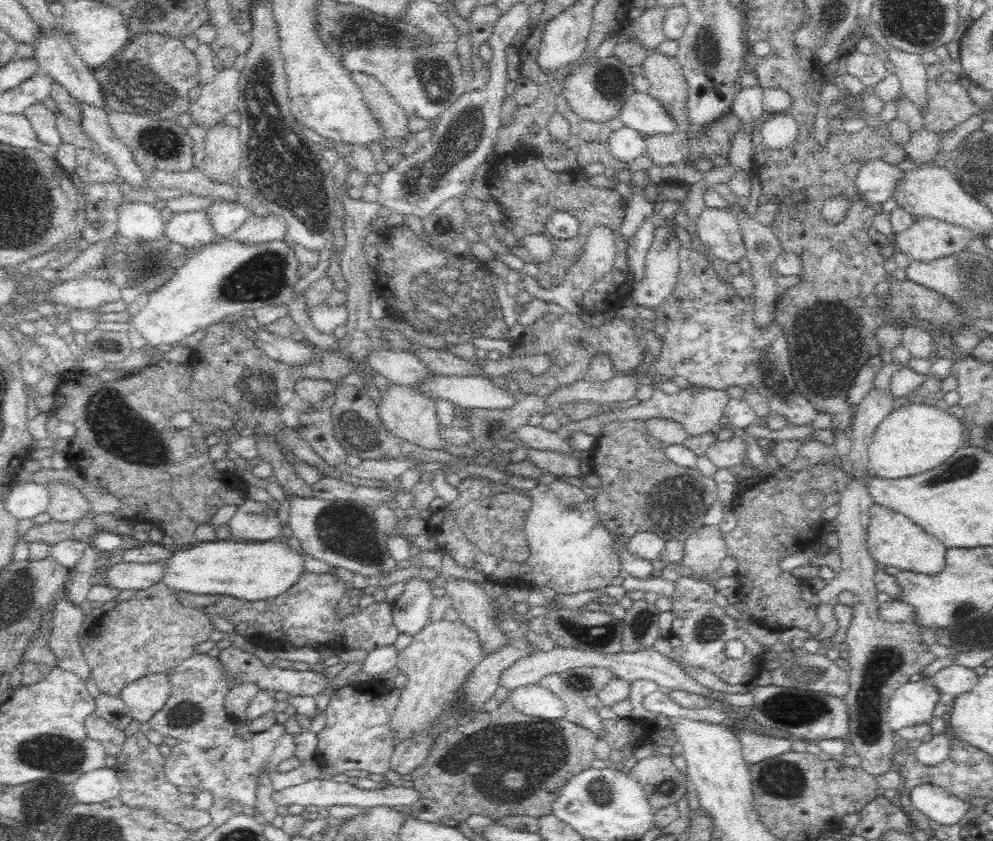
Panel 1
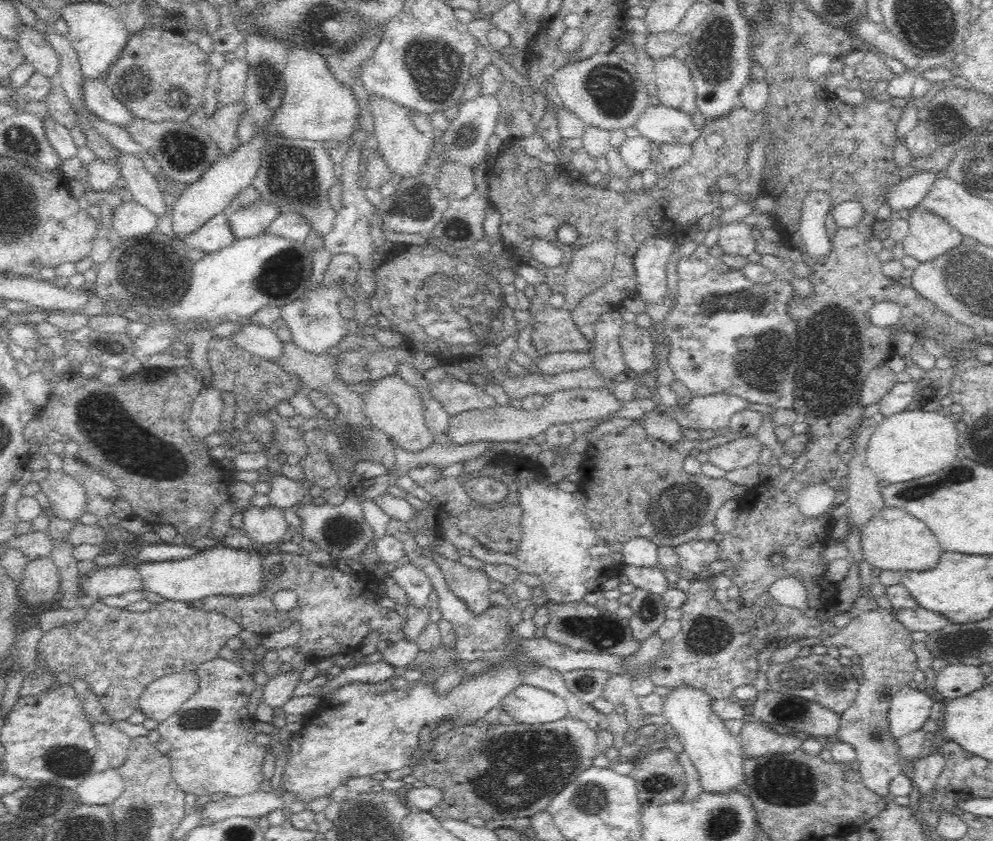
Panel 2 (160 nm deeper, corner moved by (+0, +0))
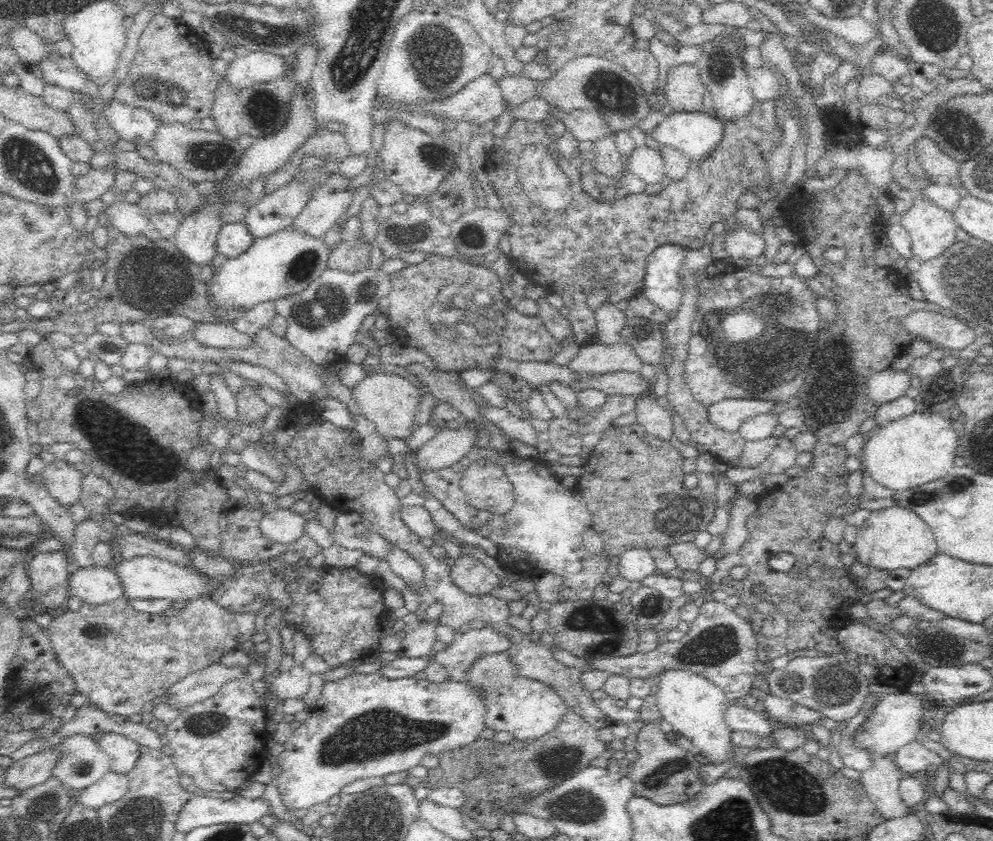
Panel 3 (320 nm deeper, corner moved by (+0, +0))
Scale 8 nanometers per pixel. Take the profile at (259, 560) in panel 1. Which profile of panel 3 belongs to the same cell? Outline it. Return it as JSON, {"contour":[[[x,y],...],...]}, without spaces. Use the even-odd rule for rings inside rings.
{"contour":[[[138,556],[123,559],[113,567],[118,579],[122,581],[123,597],[129,600],[170,600],[186,601],[197,599],[206,594],[204,577],[198,573],[192,573],[185,568],[180,568],[176,563],[172,564],[164,559],[153,556]]]}

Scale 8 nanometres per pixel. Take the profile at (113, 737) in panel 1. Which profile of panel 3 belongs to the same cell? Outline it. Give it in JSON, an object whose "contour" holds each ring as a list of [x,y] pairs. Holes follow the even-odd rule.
{"contour":[[[108,733],[99,748],[109,757],[111,771],[127,775],[140,760],[140,746],[126,736]]]}

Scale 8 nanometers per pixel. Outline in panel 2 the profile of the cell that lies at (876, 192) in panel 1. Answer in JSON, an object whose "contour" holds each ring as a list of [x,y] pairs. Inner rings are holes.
{"contour":[[[918,172],[907,180],[894,181],[893,184],[889,184],[894,188],[886,194],[886,201],[892,207],[892,211],[912,210],[920,206],[924,198],[934,190],[936,182],[938,176],[932,172]]]}

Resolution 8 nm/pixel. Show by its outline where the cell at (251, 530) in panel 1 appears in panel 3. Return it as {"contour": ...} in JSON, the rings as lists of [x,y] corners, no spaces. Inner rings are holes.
{"contour":[[[272,507],[261,520],[260,530],[266,538],[288,545],[304,539],[307,534],[307,522],[304,515],[292,509]]]}

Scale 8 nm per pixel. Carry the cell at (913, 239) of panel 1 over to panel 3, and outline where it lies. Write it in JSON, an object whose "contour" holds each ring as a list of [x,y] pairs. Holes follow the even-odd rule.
{"contour":[[[916,192],[912,206],[901,214],[901,225],[909,234],[911,251],[922,262],[940,256],[956,241],[959,227],[945,209]]]}

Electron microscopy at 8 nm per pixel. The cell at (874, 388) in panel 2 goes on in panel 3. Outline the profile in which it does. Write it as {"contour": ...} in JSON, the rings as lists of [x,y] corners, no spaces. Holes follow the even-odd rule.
{"contour":[[[891,368],[874,373],[868,381],[867,397],[879,407],[881,404],[906,397],[911,388],[909,371],[893,371]]]}

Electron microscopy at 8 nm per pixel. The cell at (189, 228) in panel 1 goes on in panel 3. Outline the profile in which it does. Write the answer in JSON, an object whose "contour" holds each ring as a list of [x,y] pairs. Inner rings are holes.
{"contour":[[[246,223],[223,224],[218,235],[217,249],[222,256],[236,258],[244,254],[255,240]]]}

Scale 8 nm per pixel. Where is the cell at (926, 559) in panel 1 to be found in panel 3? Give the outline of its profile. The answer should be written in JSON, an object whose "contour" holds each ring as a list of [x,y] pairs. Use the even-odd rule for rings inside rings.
{"contour":[[[893,506],[872,511],[869,517],[859,526],[856,541],[853,544],[857,557],[862,564],[880,570],[912,570],[926,564],[930,557],[937,553],[937,542],[928,526],[913,510]]]}

